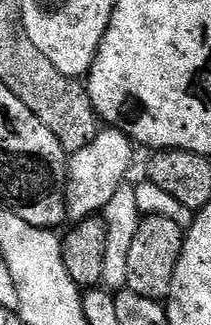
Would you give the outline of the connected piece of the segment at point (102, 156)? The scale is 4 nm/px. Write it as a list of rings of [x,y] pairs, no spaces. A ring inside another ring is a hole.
[[[101,129],[96,132],[90,145],[71,152],[68,156],[68,180],[66,181],[66,213],[72,223],[99,216],[110,197],[125,186],[128,170],[132,167],[134,144],[126,133],[115,129]]]

